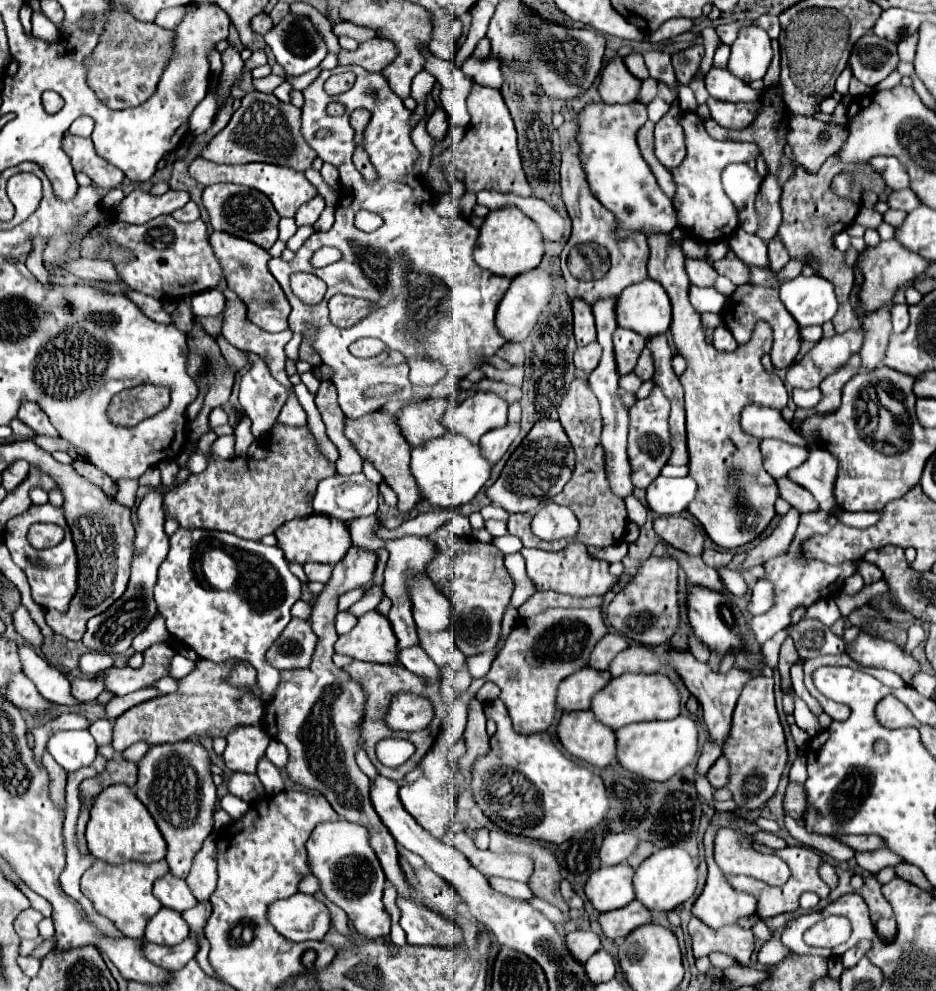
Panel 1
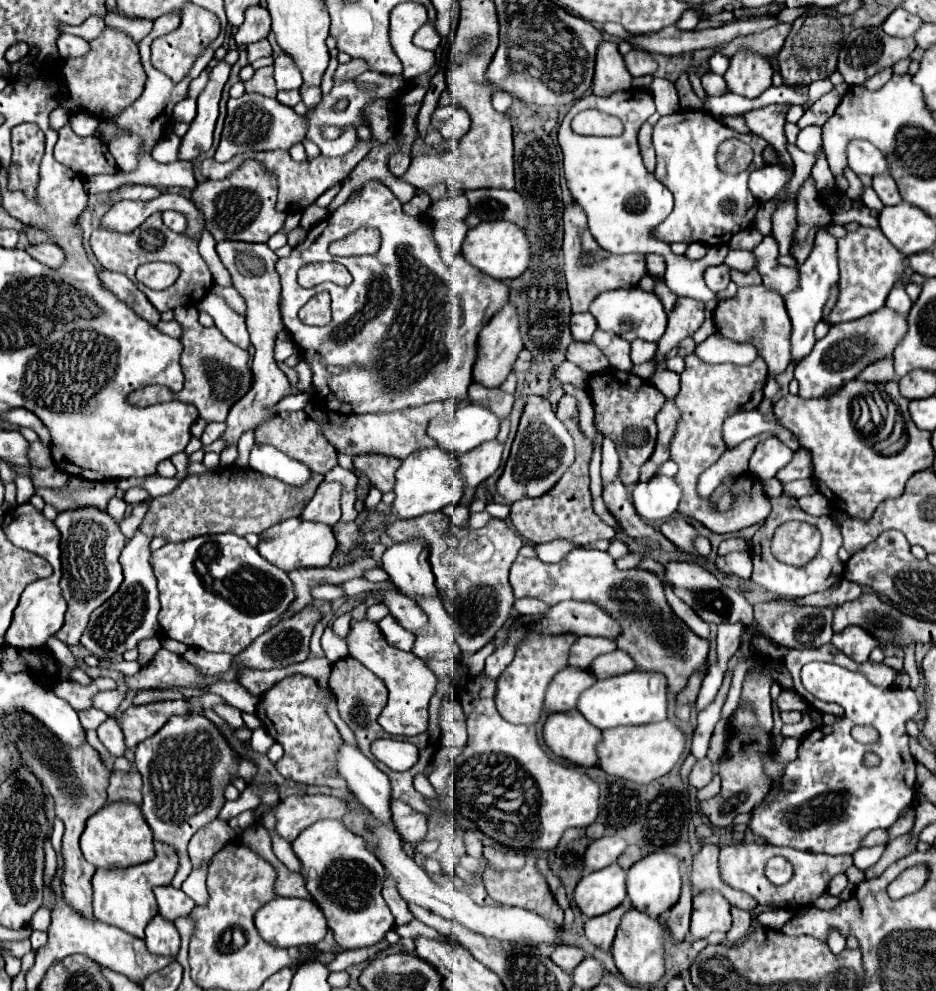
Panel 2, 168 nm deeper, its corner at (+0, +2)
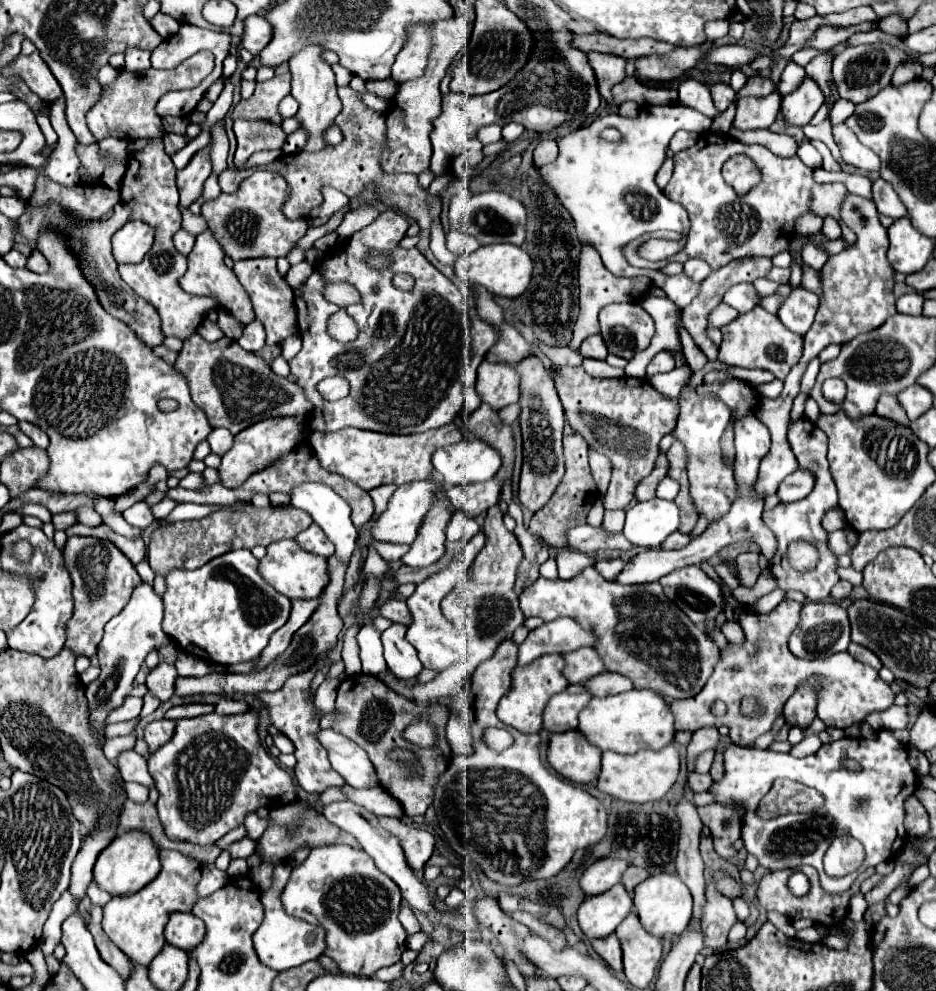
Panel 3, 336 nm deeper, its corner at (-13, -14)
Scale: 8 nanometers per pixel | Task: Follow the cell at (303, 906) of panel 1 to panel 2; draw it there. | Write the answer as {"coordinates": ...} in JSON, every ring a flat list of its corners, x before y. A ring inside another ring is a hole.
{"coordinates":[[276,898,270,900,268,904,264,904,256,916,254,916,254,924,260,932,260,936,276,946,282,948,290,948,290,946,314,946,320,940,324,940,326,932,328,932,328,924,324,914,320,912,320,908,316,908,316,904,312,900,302,900,302,898]]}

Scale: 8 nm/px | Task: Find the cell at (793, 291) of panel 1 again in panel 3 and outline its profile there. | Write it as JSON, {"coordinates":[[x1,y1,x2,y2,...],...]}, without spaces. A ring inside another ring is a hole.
{"coordinates":[[815,358,815,360,809,362,809,366,807,366,807,370,805,370,805,376,803,376,803,380,801,380,801,392,807,392,807,394,811,392,813,384,815,384,815,378,817,378,817,372,819,372,819,366,821,366,819,358]]}

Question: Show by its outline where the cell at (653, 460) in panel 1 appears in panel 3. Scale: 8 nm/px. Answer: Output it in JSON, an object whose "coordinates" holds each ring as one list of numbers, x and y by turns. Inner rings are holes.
{"coordinates":[[551,364,549,370,571,430,583,436,591,450,605,454,613,464,611,484,603,496,603,508,625,508,635,498,633,488,637,480,643,480,655,468,659,440,669,434,677,422,677,400,661,396,643,378,625,376,617,380,603,380,589,376,583,368,555,364]]}

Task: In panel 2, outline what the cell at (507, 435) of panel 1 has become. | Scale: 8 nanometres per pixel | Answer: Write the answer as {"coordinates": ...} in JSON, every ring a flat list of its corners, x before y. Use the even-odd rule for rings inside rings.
{"coordinates":[[496,438,490,442,480,444,472,452,466,452,460,456,460,466,464,472,464,480,470,488,476,488,480,482,484,482,488,476,492,476,500,466,504,444]]}

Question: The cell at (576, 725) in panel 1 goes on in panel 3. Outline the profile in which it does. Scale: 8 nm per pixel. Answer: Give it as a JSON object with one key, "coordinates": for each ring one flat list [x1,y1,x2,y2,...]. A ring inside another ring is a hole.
{"coordinates":[[579,730,553,734,547,748,547,762,563,778,587,784,595,782,601,772,601,750,581,736]]}

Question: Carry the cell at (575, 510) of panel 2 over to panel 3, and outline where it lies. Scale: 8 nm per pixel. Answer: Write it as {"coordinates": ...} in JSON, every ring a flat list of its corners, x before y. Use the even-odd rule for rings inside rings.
{"coordinates":[[569,434,563,438,563,454,565,454,565,474,557,486,557,492,551,496,551,500,533,514,529,522,529,530,539,536,547,546,563,548,565,546,565,532,575,528,577,524,585,524,587,512,593,506,593,500,597,500,597,488,593,484,593,476,587,462,587,444,577,434]]}

